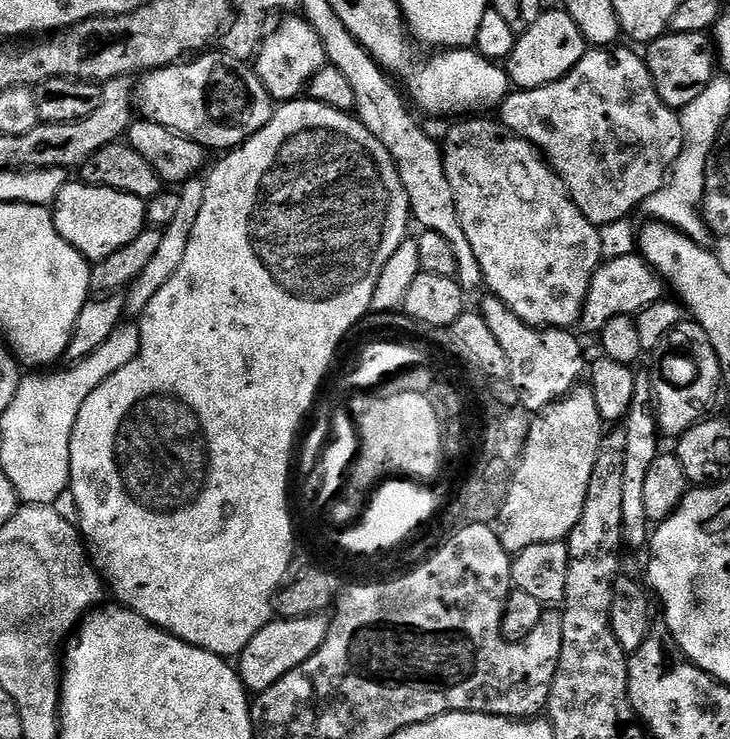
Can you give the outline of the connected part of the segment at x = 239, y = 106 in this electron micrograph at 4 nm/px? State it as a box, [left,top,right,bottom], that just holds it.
[134,50,274,150]

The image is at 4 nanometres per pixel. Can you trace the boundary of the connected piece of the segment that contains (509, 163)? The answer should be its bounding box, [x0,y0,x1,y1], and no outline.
[442,118,604,329]

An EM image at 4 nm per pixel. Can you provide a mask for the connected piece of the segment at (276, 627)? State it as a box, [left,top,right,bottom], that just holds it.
[238,614,329,693]

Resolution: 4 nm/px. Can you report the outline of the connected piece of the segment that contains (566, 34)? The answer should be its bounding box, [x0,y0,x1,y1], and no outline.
[506,10,586,89]

